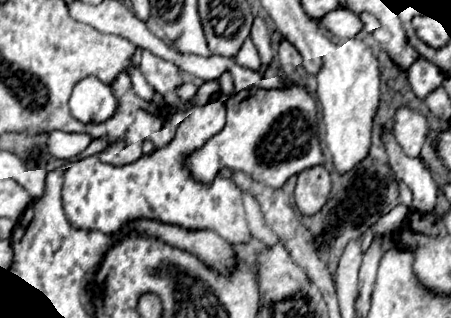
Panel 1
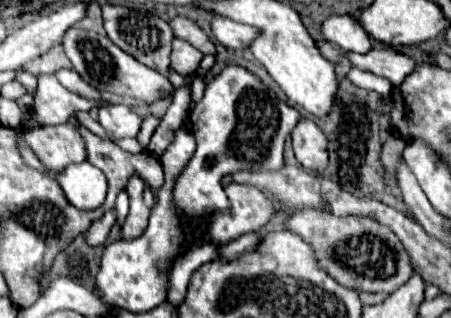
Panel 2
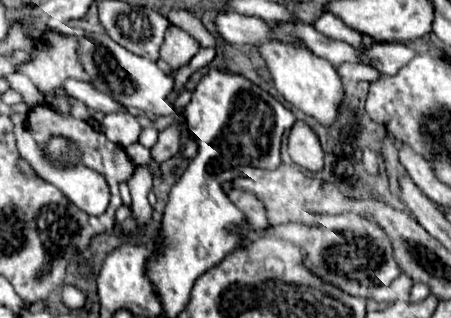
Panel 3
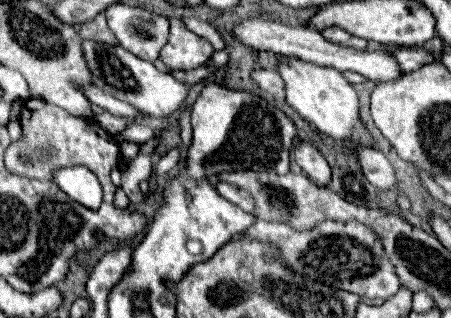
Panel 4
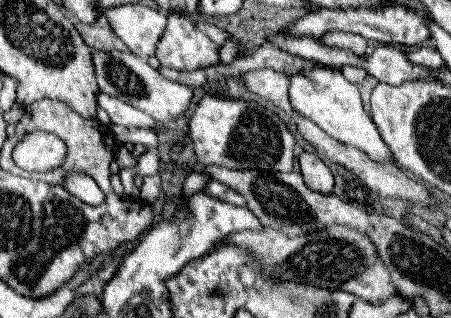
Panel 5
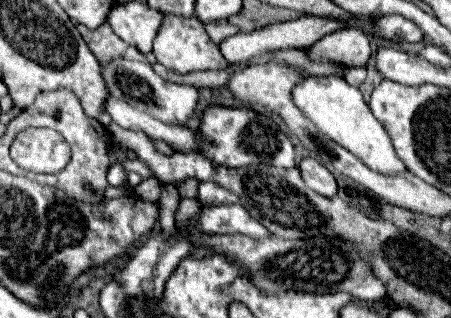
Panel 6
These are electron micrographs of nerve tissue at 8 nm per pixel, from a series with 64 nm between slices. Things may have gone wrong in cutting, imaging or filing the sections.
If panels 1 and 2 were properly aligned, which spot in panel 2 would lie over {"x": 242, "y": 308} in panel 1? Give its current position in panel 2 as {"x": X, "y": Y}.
{"x": 324, "y": 275}

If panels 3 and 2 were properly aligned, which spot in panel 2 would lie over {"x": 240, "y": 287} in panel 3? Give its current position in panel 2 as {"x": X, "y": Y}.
{"x": 234, "y": 282}

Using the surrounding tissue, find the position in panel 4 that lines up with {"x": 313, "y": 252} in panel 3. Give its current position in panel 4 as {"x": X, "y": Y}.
{"x": 307, "y": 247}

